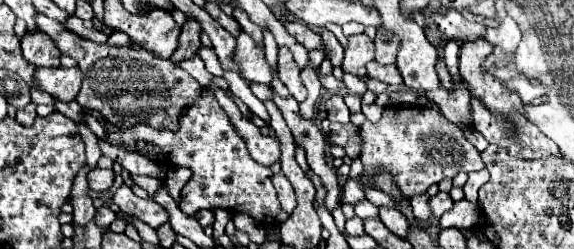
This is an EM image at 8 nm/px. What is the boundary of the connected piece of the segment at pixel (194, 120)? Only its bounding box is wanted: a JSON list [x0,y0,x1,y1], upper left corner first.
[109,89,289,227]

